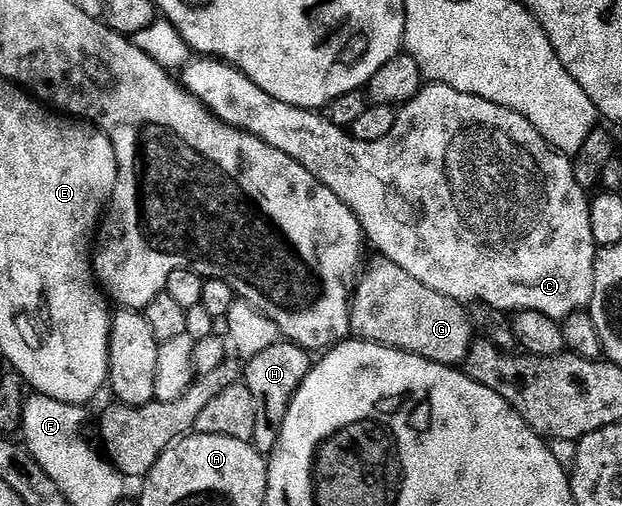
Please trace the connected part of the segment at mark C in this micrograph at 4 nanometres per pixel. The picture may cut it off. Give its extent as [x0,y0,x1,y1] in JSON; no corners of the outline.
[181,60,597,320]

